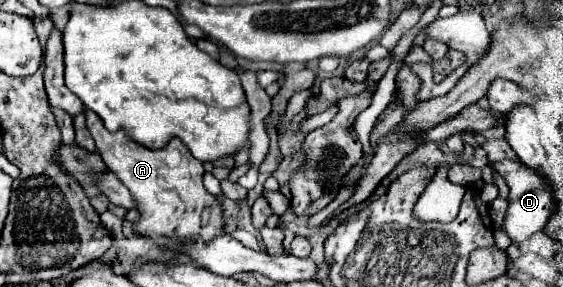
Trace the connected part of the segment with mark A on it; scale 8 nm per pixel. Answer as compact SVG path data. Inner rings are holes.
M85 109L87 129L95 139L97 151L123 185L131 191L133 199L139 203L141 217L135 223L135 231L149 237L169 237L169 241L201 237L205 241L223 235L223 217L217 199L203 187L203 163L197 161L187 147L175 137L161 149L149 149L135 143L123 129L111 133L105 129L103 121L89 109Z

